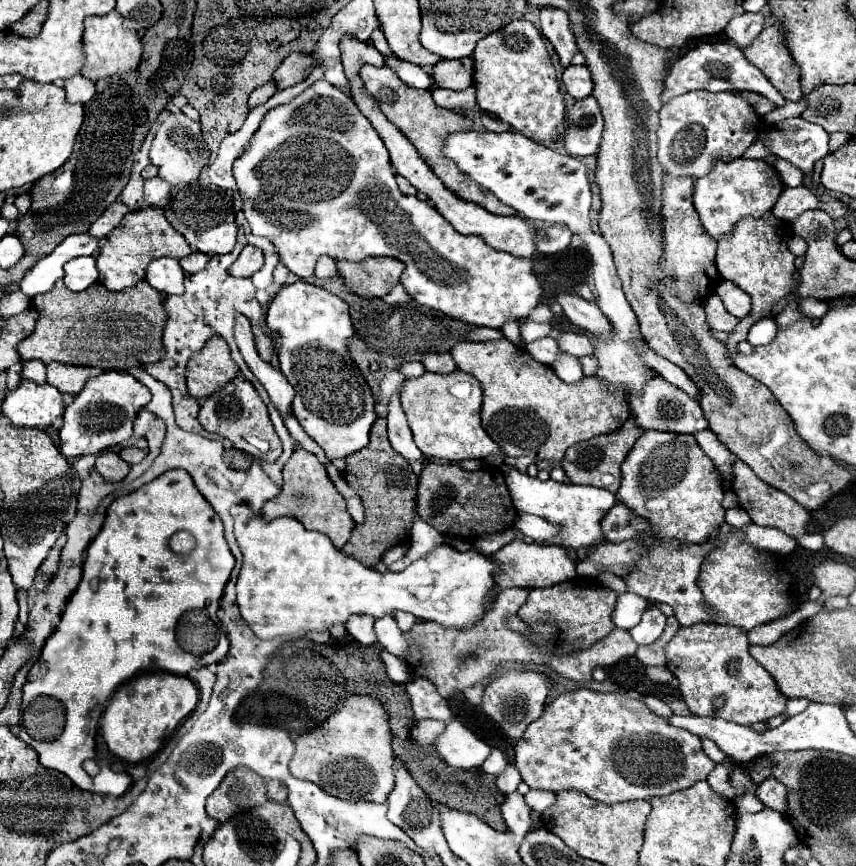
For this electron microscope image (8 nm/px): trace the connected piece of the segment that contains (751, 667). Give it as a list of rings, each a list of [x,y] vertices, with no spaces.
[[[702,622],[676,632],[666,646],[666,666],[678,678],[682,698],[692,714],[750,726],[784,712],[788,698],[778,690],[774,678],[750,656],[748,648],[746,634],[736,630],[736,626]]]

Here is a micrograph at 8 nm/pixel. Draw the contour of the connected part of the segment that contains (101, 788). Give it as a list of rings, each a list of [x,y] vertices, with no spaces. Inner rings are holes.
[[[176,468],[164,472],[160,478],[110,504],[102,530],[86,550],[82,580],[70,596],[58,628],[42,648],[40,662],[48,662],[48,672],[38,680],[28,676],[22,688],[22,726],[26,734],[20,738],[38,752],[42,766],[66,774],[78,788],[88,792],[122,796],[132,786],[134,780],[126,772],[106,768],[106,772],[90,776],[82,768],[82,762],[90,758],[90,744],[98,732],[104,706],[112,692],[136,672],[158,668],[186,676],[192,668],[200,666],[194,654],[184,652],[179,646],[175,629],[184,610],[204,608],[216,620],[220,598],[232,568],[234,558],[224,540],[220,516],[216,516],[186,470]],[[182,530],[192,534],[196,540],[190,554],[176,554],[170,548],[170,538]]]

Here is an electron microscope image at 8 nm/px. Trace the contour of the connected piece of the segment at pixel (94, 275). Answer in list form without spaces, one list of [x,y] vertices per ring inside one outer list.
[[[80,256],[74,258],[72,262],[68,262],[64,266],[64,284],[72,290],[72,292],[82,292],[88,286],[92,286],[92,282],[98,280],[98,266],[96,266],[96,258],[94,256]]]

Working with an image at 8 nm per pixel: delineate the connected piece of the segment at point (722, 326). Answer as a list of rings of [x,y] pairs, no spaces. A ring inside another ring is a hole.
[[[710,294],[704,302],[704,310],[706,310],[706,322],[712,330],[722,330],[722,332],[732,332],[736,328],[736,324],[740,320],[736,320],[736,316],[732,316],[718,294]]]

